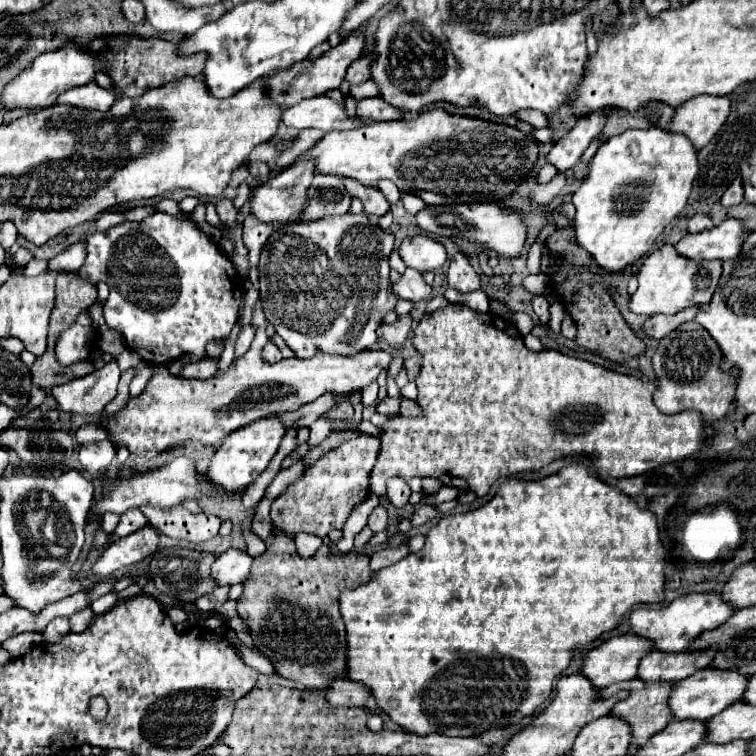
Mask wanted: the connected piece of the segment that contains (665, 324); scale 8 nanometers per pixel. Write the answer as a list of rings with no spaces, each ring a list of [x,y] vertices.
[[[689,307],[687,311],[681,311],[679,315],[655,315],[643,323],[643,331],[649,339],[663,339],[667,333],[671,333],[681,323],[693,321],[697,313],[699,313],[697,307]]]

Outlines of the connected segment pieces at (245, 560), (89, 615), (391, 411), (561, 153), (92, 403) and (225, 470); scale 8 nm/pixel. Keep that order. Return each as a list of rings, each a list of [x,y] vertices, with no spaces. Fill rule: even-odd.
[[[229,549],[229,551],[221,553],[215,559],[215,563],[211,565],[211,577],[213,577],[215,585],[219,585],[219,587],[243,583],[243,579],[247,579],[251,563],[253,563],[253,559],[245,551]]]
[[[85,607],[83,611],[77,611],[77,613],[71,615],[71,619],[69,619],[71,631],[73,631],[73,633],[83,633],[83,631],[89,627],[89,623],[91,623],[93,617],[95,617],[95,615],[93,615],[91,607]]]
[[[385,397],[383,401],[377,403],[377,413],[381,413],[381,415],[397,415],[399,405],[401,405],[401,401],[397,397]]]
[[[601,111],[601,113],[591,113],[587,117],[581,117],[577,125],[551,147],[551,151],[547,153],[547,161],[559,173],[571,169],[579,161],[583,151],[589,147],[589,143],[595,137],[599,137],[599,131],[603,129],[603,123],[607,121],[609,113],[611,111]]]
[[[109,361],[103,369],[93,371],[85,379],[73,379],[63,387],[53,389],[53,397],[59,403],[61,411],[93,415],[101,413],[103,407],[115,399],[119,385],[121,369],[117,361]]]
[[[277,417],[271,419],[259,419],[255,423],[249,423],[247,427],[241,427],[227,435],[227,439],[219,445],[215,455],[211,457],[209,469],[205,473],[205,479],[219,487],[223,493],[243,493],[247,485],[251,485],[269,465],[275,451],[279,449],[279,443],[285,435],[285,427],[279,423]]]

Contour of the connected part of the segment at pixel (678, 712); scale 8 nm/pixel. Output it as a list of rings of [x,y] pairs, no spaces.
[[[701,669],[695,675],[675,683],[667,705],[669,705],[673,719],[677,719],[677,721],[683,721],[683,719],[707,721],[713,715],[717,715],[719,711],[723,711],[725,707],[729,707],[731,703],[739,701],[739,695],[743,695],[743,683],[747,683],[747,679],[743,679],[743,675],[735,675],[733,671],[705,671],[705,669]]]

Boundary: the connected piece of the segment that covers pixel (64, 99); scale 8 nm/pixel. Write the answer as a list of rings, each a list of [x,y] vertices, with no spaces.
[[[97,83],[75,87],[75,91],[65,91],[59,97],[59,103],[67,103],[79,109],[97,109],[97,111],[109,111],[115,101],[117,101],[117,95],[99,87]]]

